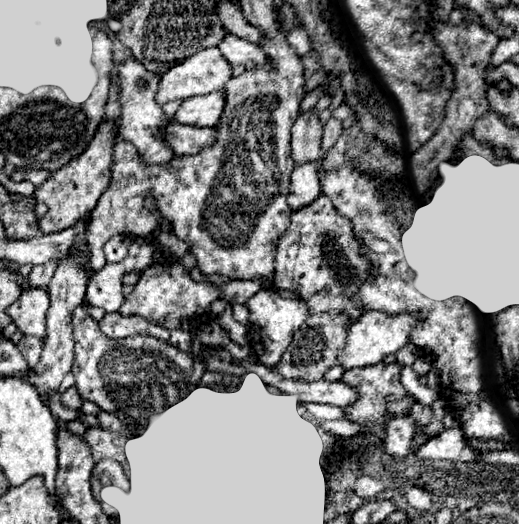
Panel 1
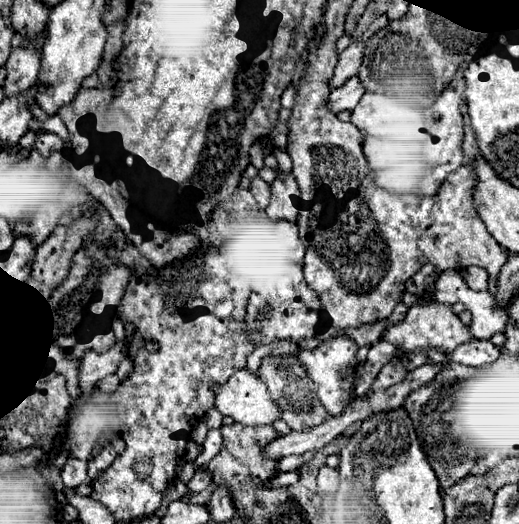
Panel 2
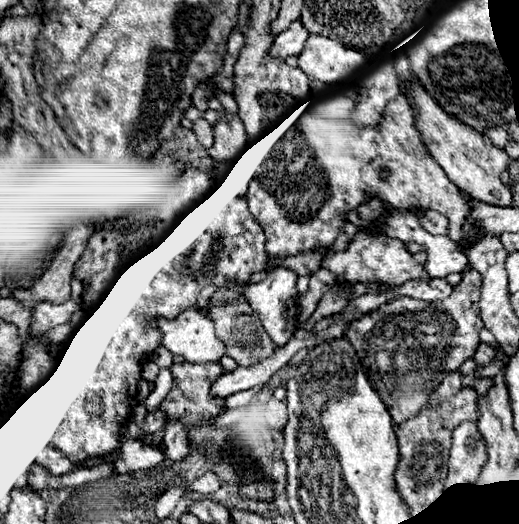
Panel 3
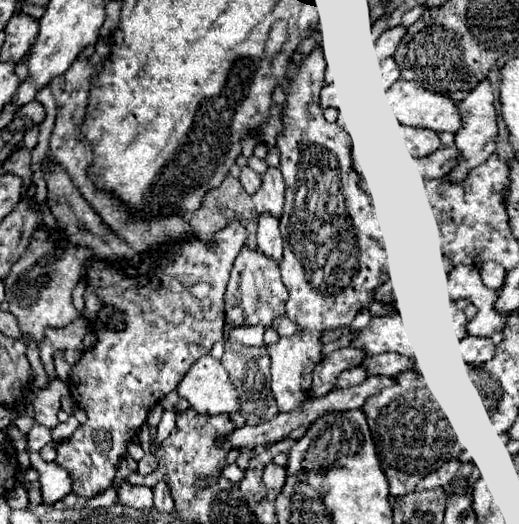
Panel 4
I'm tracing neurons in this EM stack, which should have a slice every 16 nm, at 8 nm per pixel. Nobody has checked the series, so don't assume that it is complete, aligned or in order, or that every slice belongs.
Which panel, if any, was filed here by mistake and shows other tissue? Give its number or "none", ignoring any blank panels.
none

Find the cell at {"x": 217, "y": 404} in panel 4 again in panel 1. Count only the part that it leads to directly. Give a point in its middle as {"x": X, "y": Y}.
{"x": 371, "y": 336}

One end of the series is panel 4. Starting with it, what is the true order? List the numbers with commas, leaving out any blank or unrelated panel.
4, 2, 3, 1

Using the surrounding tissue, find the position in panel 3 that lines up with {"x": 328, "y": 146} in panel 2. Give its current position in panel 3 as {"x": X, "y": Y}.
{"x": 277, "y": 92}

